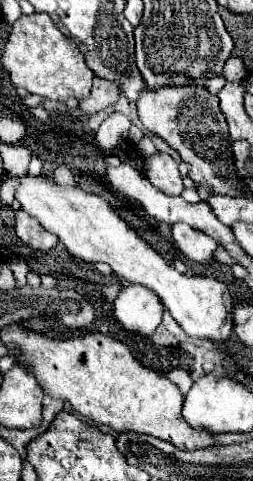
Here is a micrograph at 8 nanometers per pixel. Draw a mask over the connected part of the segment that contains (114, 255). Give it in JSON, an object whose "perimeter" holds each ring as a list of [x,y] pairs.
{"perimeter":[[[24,176],[16,190],[16,200],[26,212],[38,218],[46,230],[54,232],[72,256],[86,262],[106,262],[112,266],[118,278],[150,288],[156,296],[160,296],[170,316],[186,334],[206,340],[226,340],[230,336],[234,326],[234,304],[228,286],[214,278],[178,274],[110,208],[104,198],[88,194],[78,186],[62,188],[42,176]]]}

